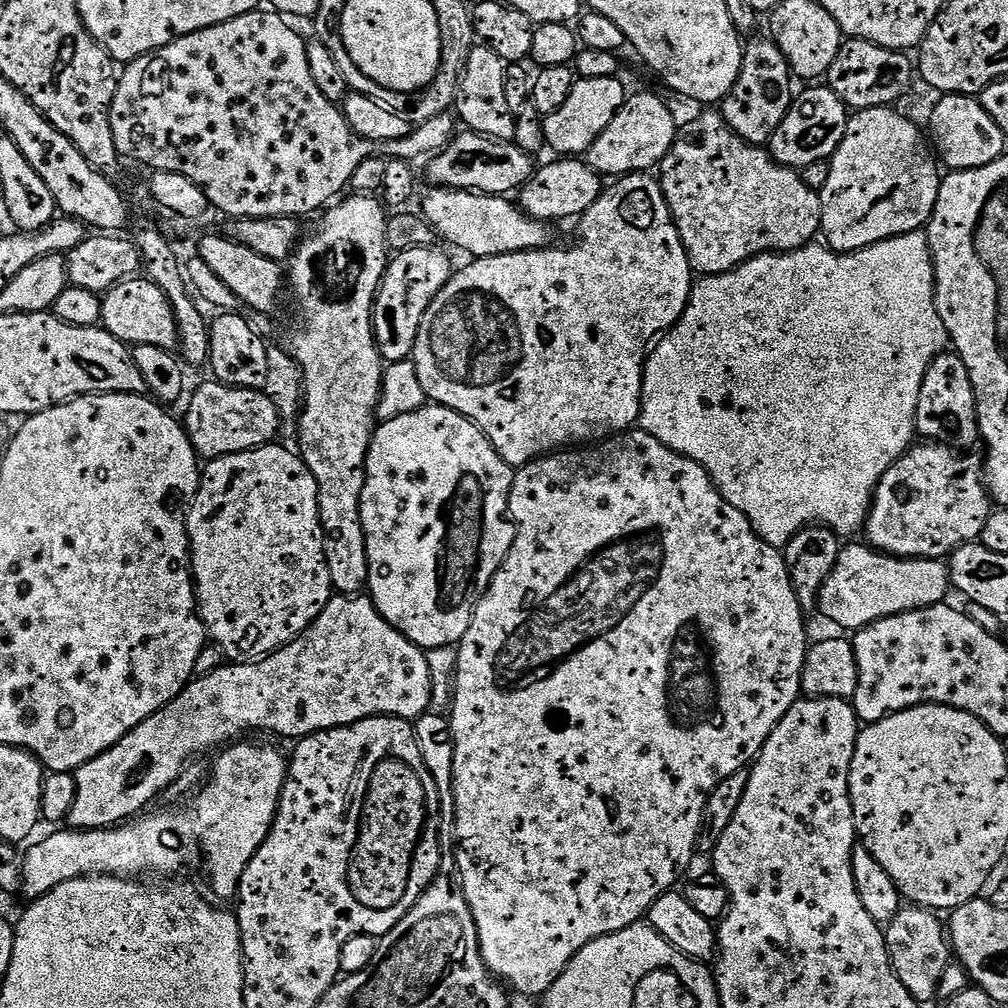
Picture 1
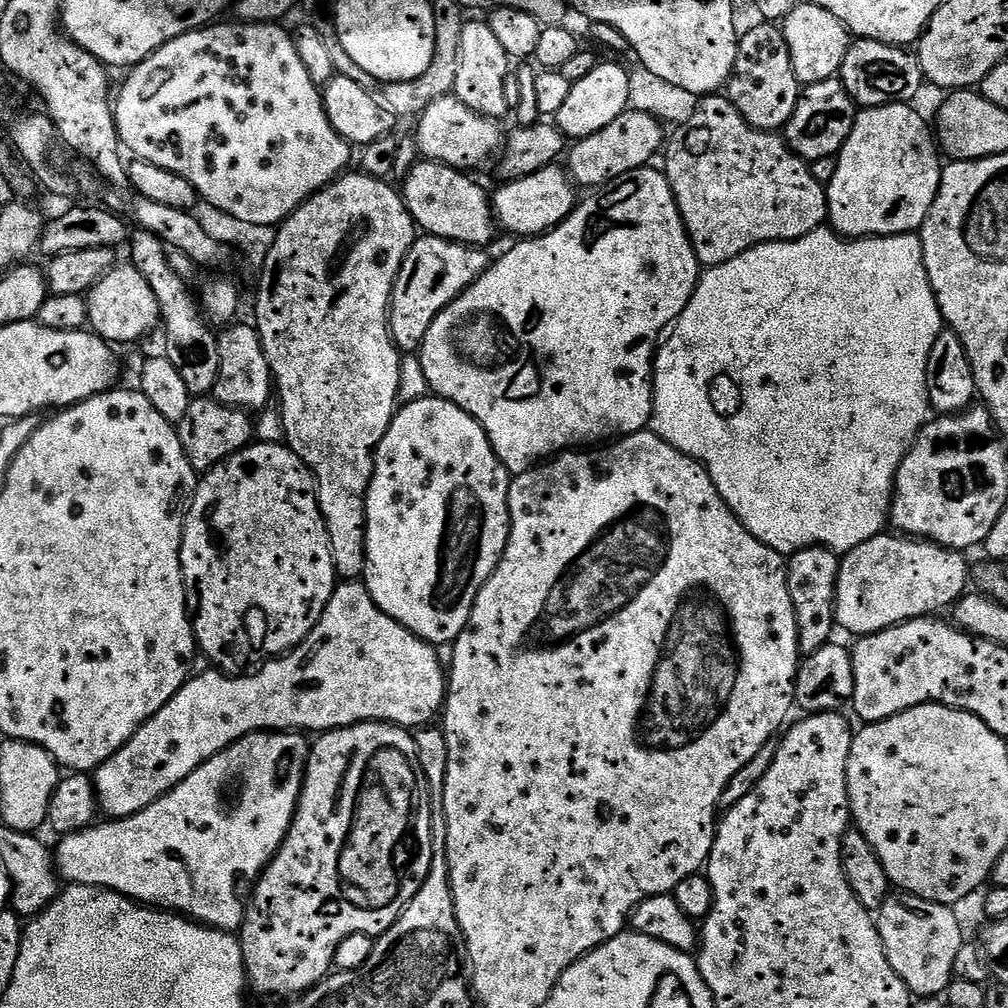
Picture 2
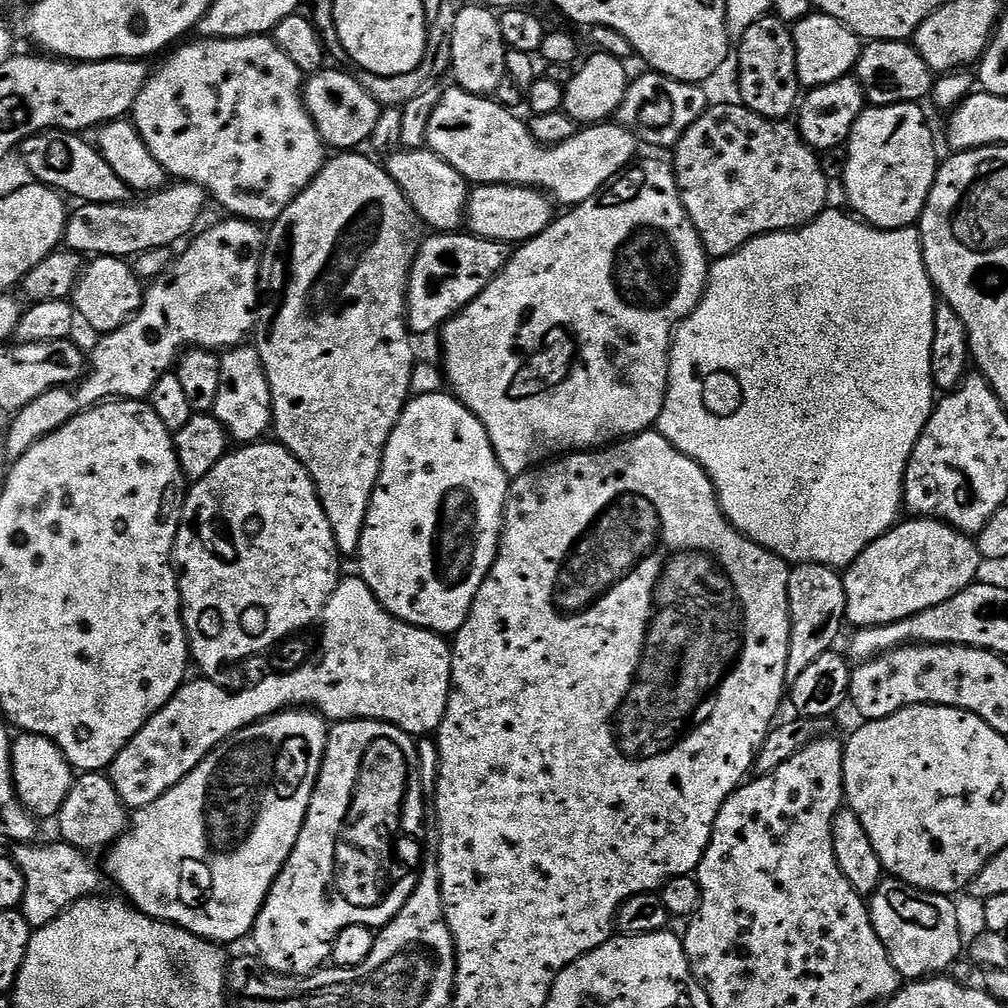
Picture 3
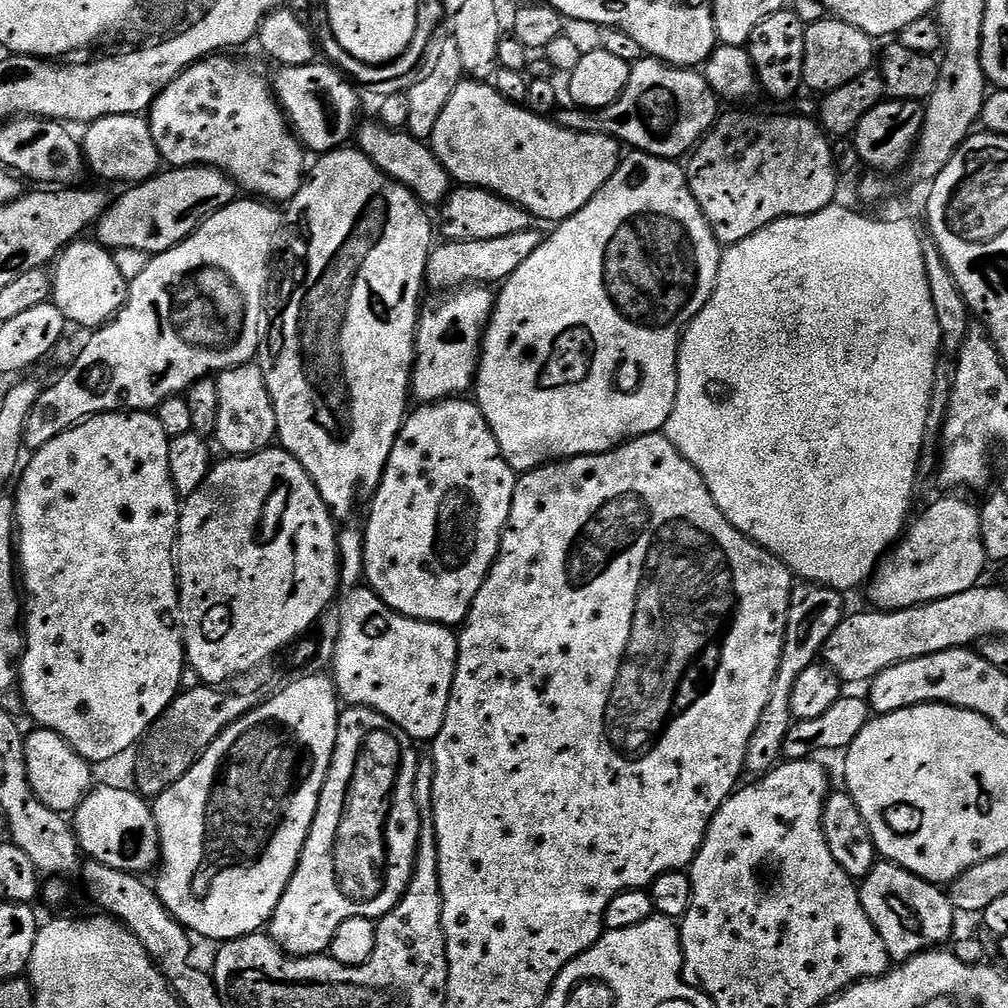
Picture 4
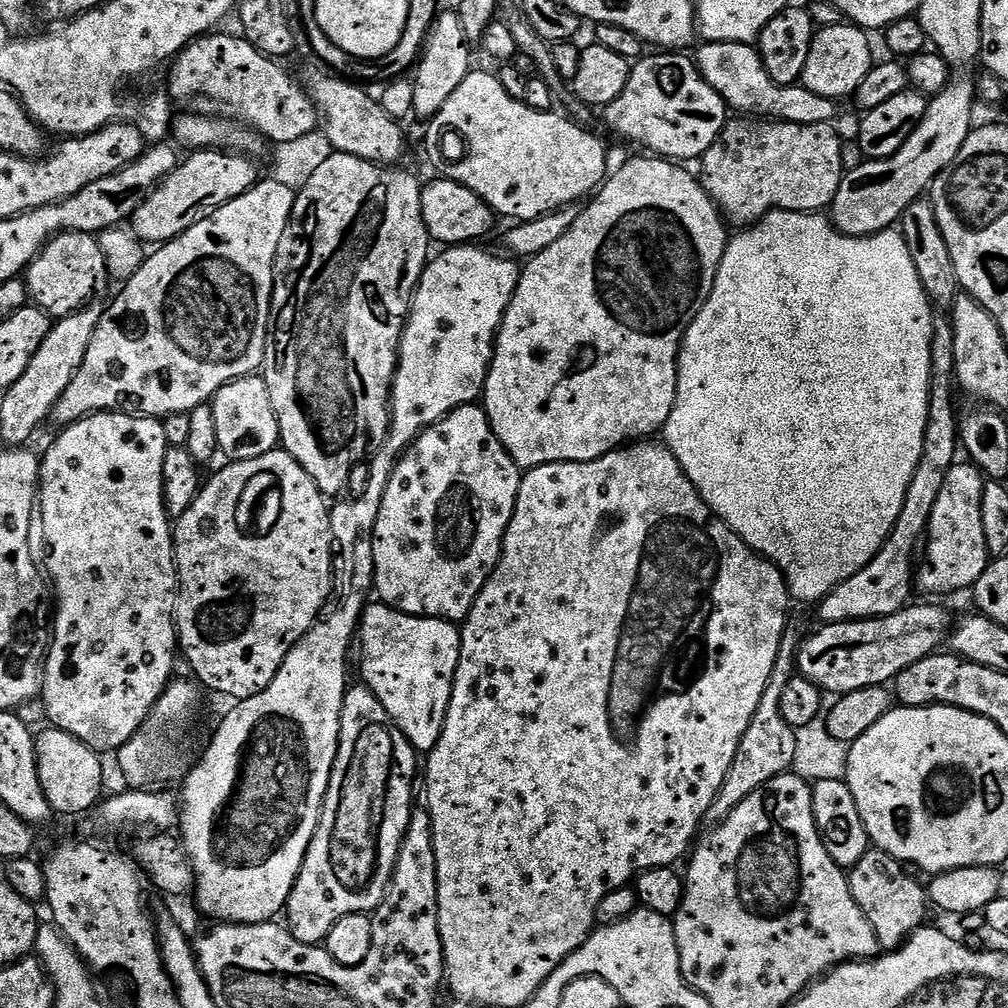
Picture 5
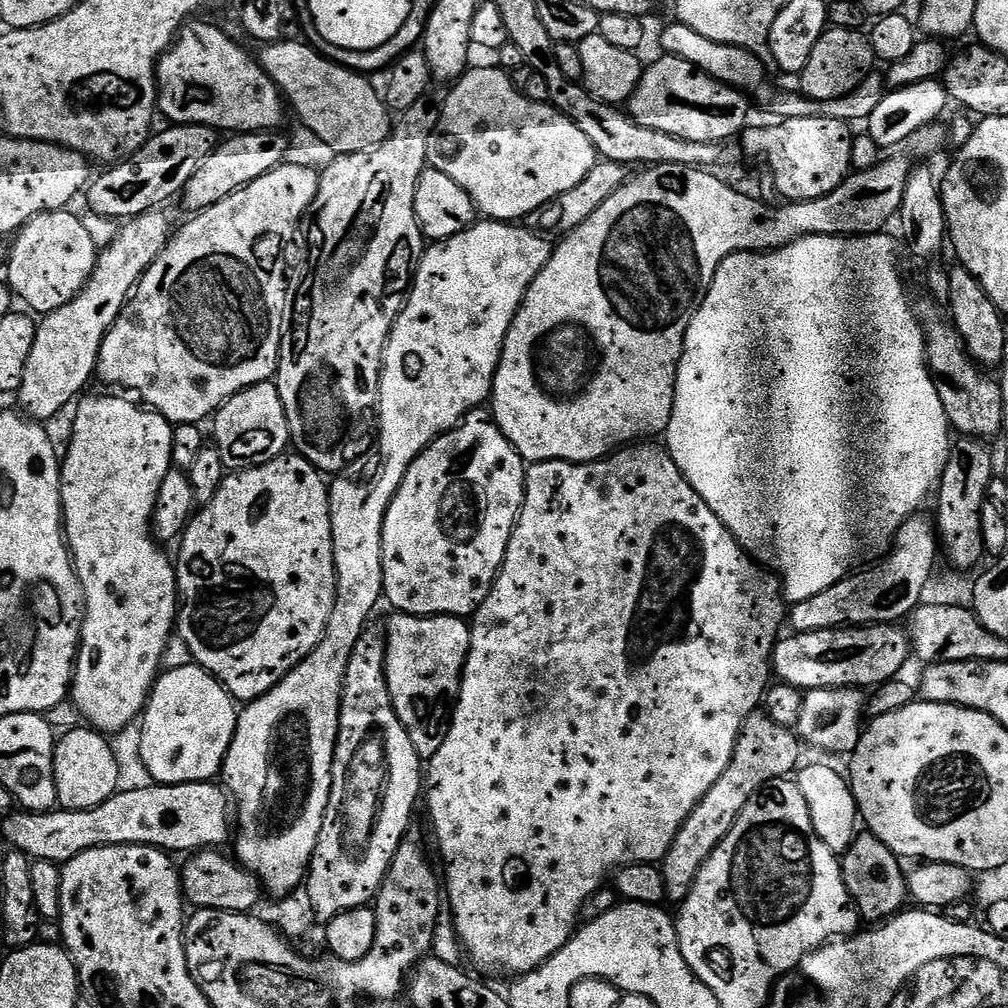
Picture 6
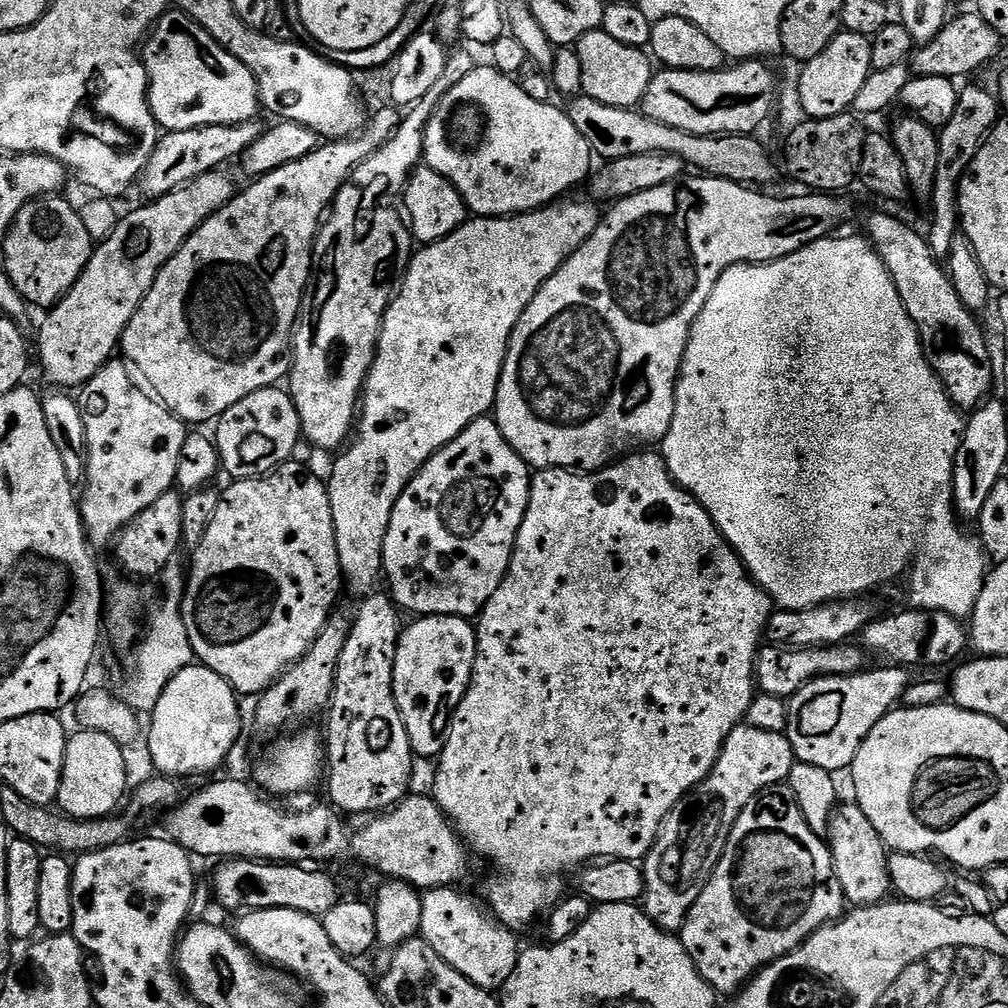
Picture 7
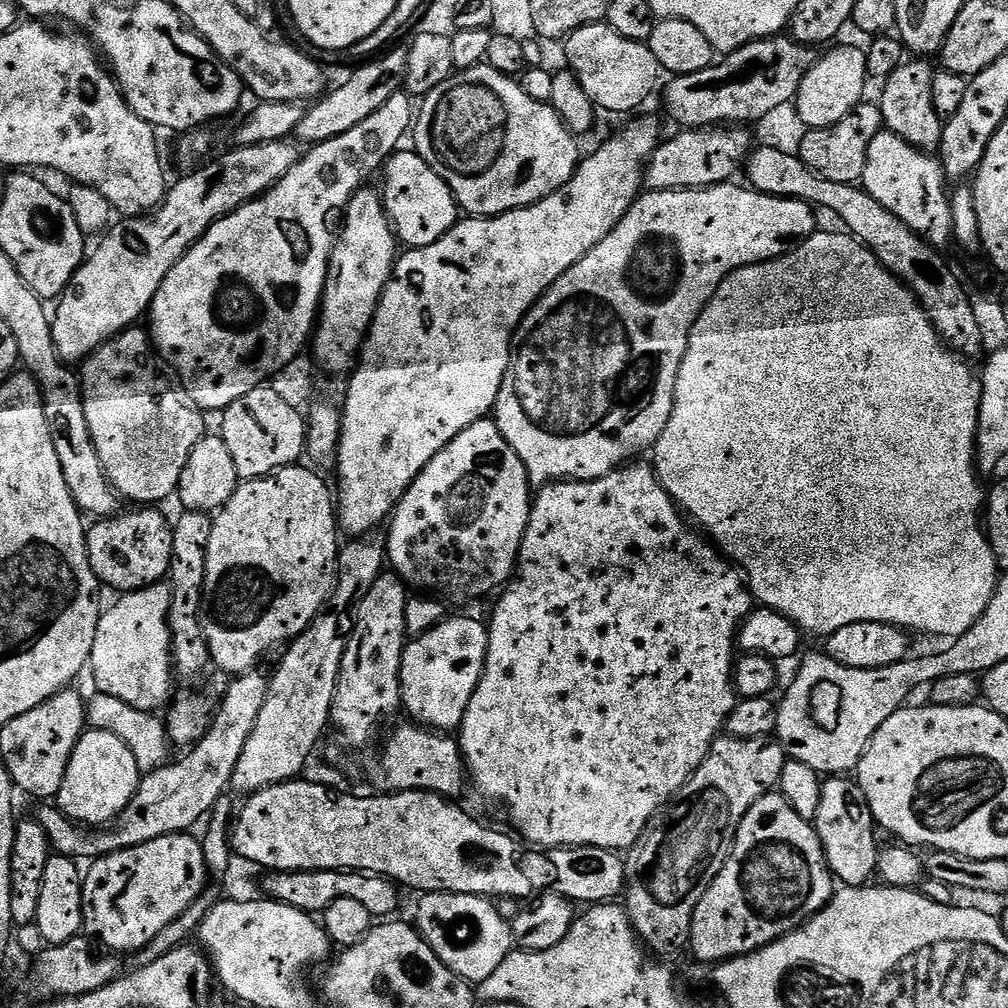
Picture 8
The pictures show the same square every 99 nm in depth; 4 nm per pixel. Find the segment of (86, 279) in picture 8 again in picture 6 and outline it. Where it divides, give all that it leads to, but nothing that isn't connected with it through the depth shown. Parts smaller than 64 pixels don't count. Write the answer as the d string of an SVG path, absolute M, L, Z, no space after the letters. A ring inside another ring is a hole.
M164 210L143 212L141 216L132 217L121 227L118 238L97 255L96 268L84 289L66 306L47 313L39 321L34 338L34 350L30 350L30 358L26 358L26 370L22 374L22 386L18 393L21 404L19 407L23 415L37 422L48 422L51 416L58 415L68 403L71 405L85 391L83 388L96 376L96 363L106 334L131 300L133 291L146 274L146 270L162 254L162 250L173 235L172 220L164 213Z

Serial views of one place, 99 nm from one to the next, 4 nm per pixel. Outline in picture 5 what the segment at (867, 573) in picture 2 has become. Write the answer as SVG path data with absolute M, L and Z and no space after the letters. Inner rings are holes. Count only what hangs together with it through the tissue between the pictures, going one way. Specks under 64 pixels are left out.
M953 463L950 474L946 474L946 482L942 482L942 494L938 494L934 514L930 514L922 559L914 572L915 587L936 596L971 589L990 563L986 530L982 530L982 494L986 477L975 464L960 463Z

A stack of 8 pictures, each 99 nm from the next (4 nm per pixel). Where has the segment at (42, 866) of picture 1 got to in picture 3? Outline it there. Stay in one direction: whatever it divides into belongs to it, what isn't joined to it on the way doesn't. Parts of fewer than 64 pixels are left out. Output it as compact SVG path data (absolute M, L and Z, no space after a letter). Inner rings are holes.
M285 710L259 720L256 724L248 724L242 730L238 730L228 740L223 742L204 759L198 767L190 770L162 798L150 802L150 806L137 808L131 813L128 828L116 837L114 843L107 849L108 857L102 863L103 871L121 888L123 895L133 908L137 908L142 914L146 914L152 920L165 920L167 924L177 924L190 934L194 934L203 940L211 940L213 944L229 946L235 940L240 940L251 933L254 922L264 905L264 899L268 896L270 886L278 878L278 874L284 868L284 863L290 858L294 846L298 842L298 834L302 830L302 822L306 818L306 810L310 806L310 798L314 794L316 779L322 766L322 758L328 741L329 725L323 716L315 710Z

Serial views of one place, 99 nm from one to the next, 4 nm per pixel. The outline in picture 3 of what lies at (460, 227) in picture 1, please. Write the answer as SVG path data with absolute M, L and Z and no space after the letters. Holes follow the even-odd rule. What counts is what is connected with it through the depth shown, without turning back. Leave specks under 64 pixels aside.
M427 147L412 151L401 150L387 157L386 167L390 178L402 190L404 197L410 202L412 209L420 216L421 225L428 224L440 234L452 234L456 228L465 223L468 207L469 181L465 180L454 166L450 166L438 154Z

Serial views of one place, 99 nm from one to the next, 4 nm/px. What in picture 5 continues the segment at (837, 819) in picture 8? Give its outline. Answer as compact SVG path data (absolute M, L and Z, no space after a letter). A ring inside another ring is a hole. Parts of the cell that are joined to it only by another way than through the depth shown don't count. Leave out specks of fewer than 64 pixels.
M870 850L850 870L848 884L852 887L854 902L866 914L881 949L895 950L925 923L924 915L930 912L930 901L923 883L919 884L901 861L886 852Z

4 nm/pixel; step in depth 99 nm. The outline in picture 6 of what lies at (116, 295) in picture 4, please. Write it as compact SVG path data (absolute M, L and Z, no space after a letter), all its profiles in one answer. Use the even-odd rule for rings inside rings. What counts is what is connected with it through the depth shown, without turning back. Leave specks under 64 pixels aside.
M72 210L43 212L24 223L11 241L6 283L13 297L33 313L47 314L66 306L86 286L96 268L98 250L83 219Z

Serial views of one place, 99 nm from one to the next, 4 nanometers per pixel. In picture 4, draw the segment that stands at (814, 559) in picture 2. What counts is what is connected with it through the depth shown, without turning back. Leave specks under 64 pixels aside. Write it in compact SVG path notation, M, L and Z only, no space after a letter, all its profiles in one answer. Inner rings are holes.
M800 582L793 587L784 645L780 655L780 669L774 678L774 686L770 690L766 710L762 710L762 718L758 718L758 726L754 726L754 734L750 734L750 746L746 746L744 767L749 773L753 772L751 774L753 777L759 778L781 763L786 734L792 729L794 723L790 710L790 694L794 694L794 682L798 682L802 670L806 670L821 659L826 638L830 638L830 634L838 630L846 615L844 600L845 597L841 593L825 584Z

